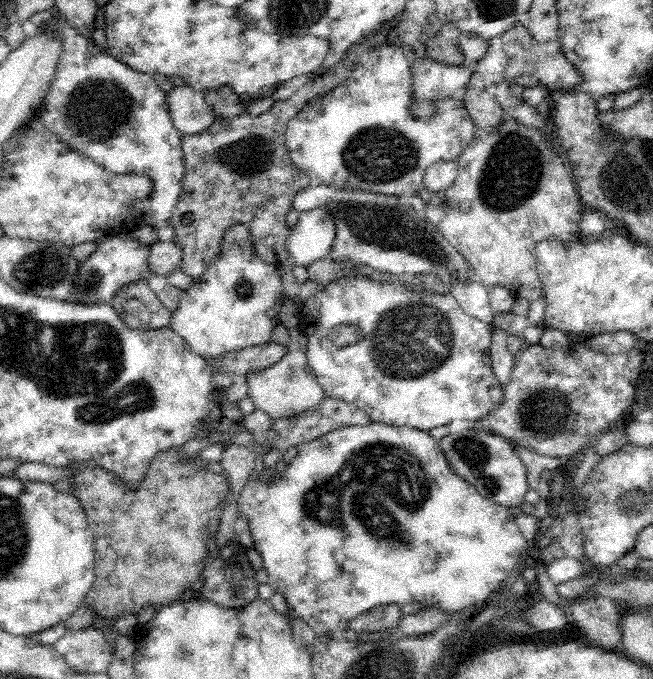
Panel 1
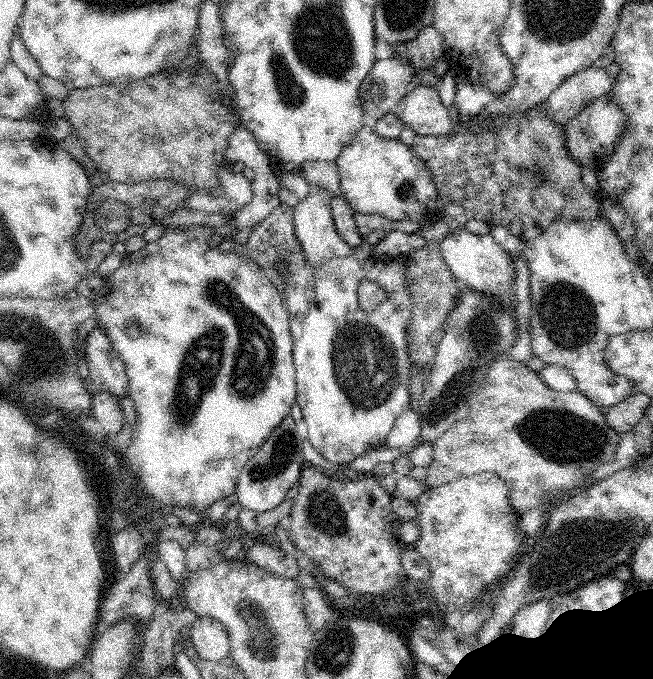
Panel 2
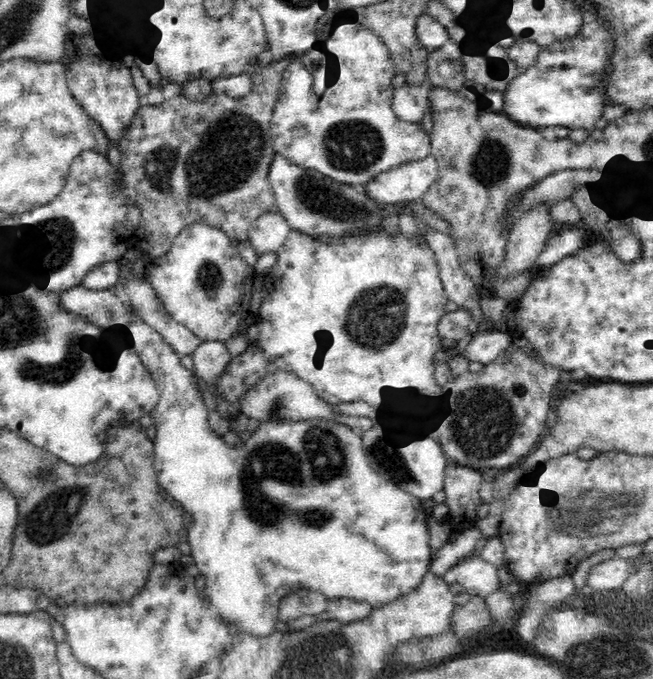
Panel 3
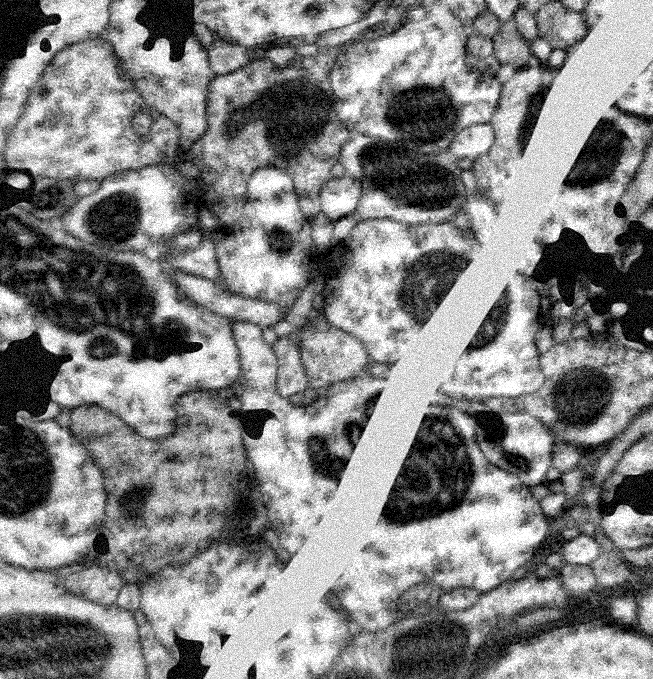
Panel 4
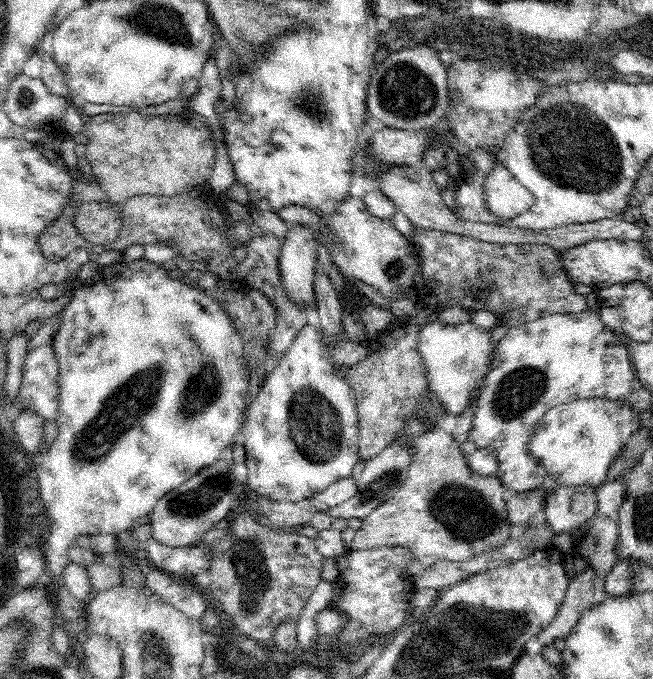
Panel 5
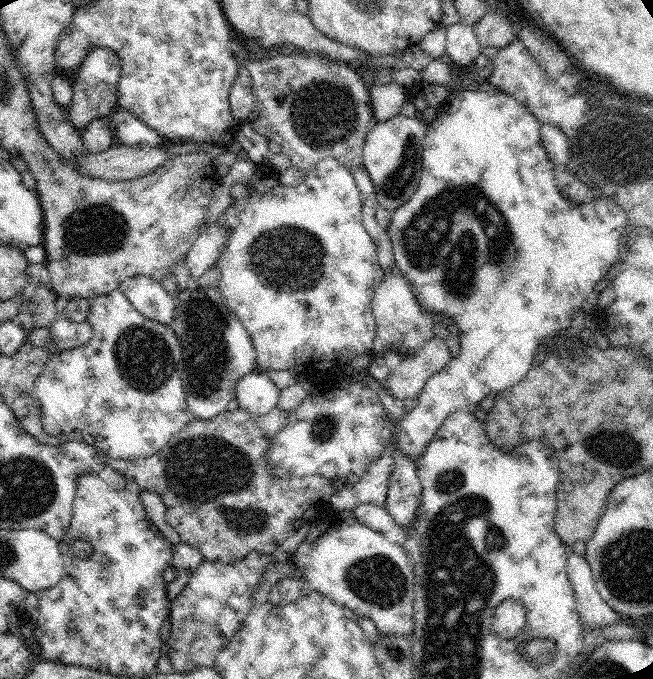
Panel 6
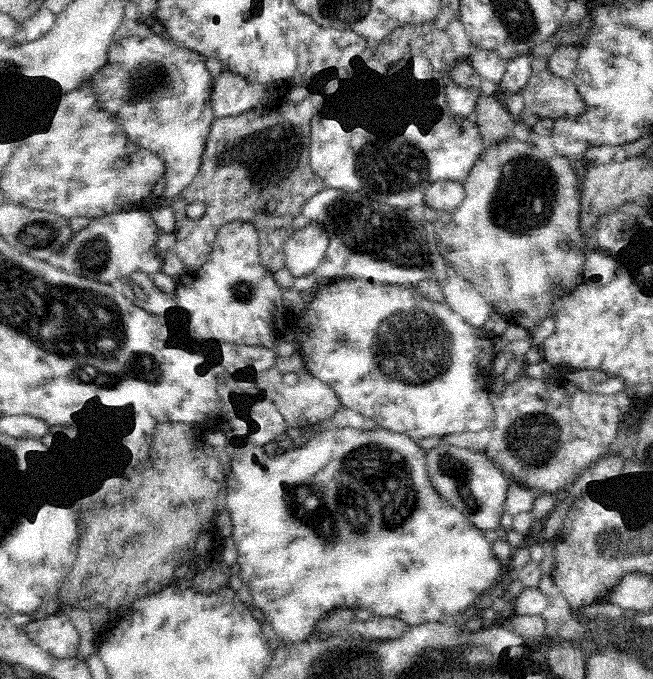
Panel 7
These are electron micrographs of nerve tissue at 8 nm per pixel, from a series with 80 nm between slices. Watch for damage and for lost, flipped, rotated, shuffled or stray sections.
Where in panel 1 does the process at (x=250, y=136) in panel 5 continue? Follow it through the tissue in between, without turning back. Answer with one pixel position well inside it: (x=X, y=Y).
(x=58, y=383)

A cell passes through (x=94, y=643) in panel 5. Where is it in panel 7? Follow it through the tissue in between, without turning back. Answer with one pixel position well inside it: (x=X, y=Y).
(x=636, y=593)

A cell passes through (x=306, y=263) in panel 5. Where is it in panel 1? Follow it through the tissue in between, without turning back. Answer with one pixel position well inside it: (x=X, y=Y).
(x=287, y=389)

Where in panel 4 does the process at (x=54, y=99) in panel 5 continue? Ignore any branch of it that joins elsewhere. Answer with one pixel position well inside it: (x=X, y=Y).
(x=101, y=584)

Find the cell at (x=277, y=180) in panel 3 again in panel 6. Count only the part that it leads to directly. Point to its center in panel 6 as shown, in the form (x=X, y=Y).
(x=217, y=351)

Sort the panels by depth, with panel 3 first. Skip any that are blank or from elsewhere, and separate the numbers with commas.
3, 6, 4, 7, 1, 2, 5

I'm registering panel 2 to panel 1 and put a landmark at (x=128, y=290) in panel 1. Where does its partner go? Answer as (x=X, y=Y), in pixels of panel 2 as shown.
(x=389, y=80)

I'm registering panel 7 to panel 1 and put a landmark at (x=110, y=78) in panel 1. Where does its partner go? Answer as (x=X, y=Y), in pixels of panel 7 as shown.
(x=161, y=50)

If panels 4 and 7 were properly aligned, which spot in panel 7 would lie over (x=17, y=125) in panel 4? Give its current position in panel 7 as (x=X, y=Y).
(x=6, y=164)

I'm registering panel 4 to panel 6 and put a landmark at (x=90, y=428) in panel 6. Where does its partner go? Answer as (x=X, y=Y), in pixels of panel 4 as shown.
(x=386, y=40)

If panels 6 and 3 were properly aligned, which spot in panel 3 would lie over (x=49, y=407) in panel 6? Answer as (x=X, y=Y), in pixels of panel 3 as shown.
(x=357, y=37)

